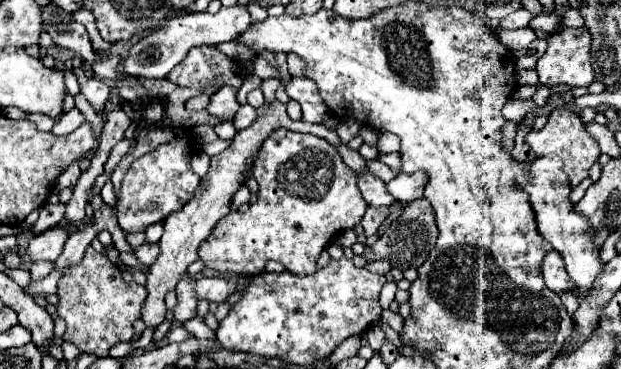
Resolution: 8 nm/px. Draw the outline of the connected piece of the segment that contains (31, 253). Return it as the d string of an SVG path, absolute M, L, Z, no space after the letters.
M53 227L43 231L41 235L35 235L27 249L25 255L29 257L31 263L39 263L39 261L55 261L59 257L59 253L63 251L63 245L67 241L67 231L63 227Z

